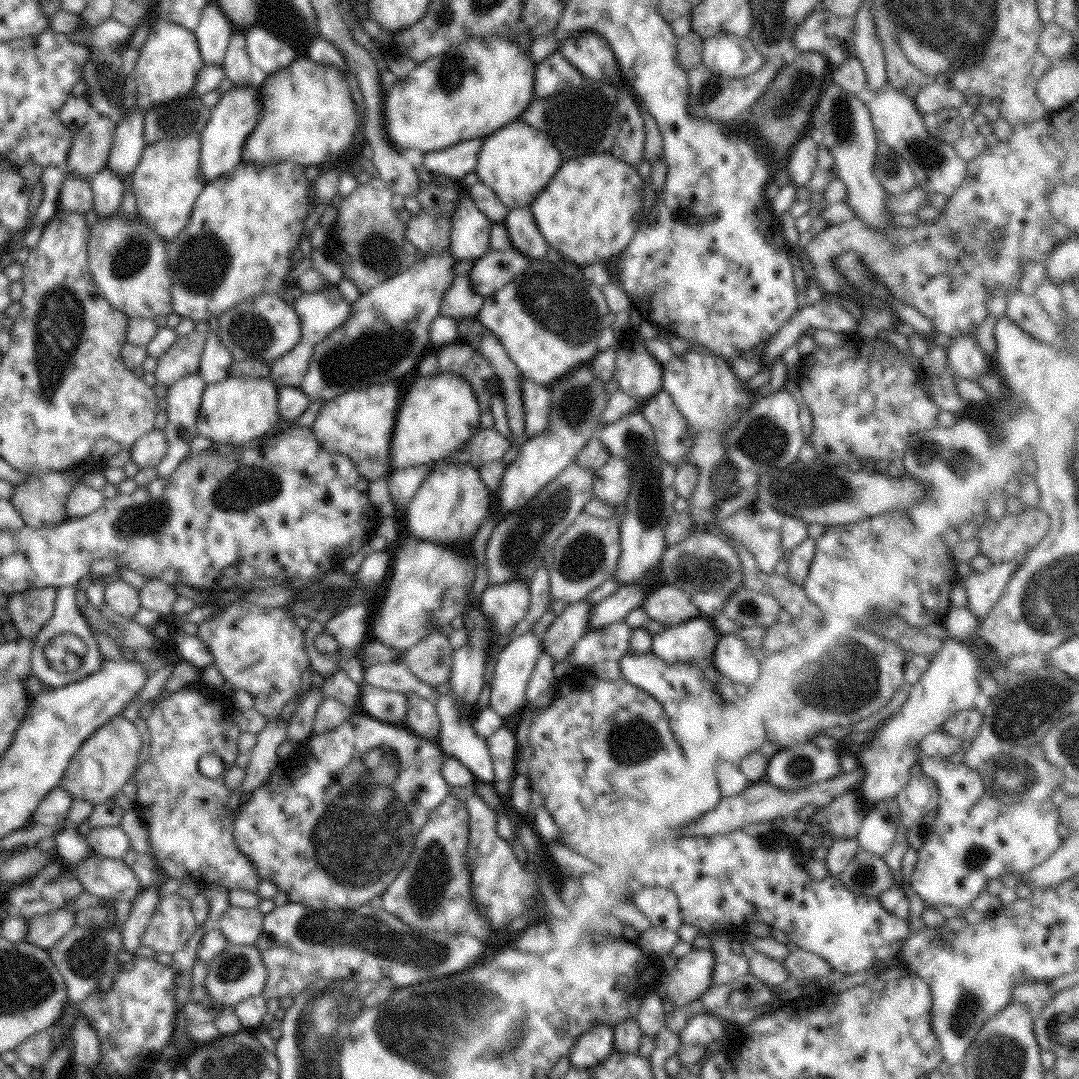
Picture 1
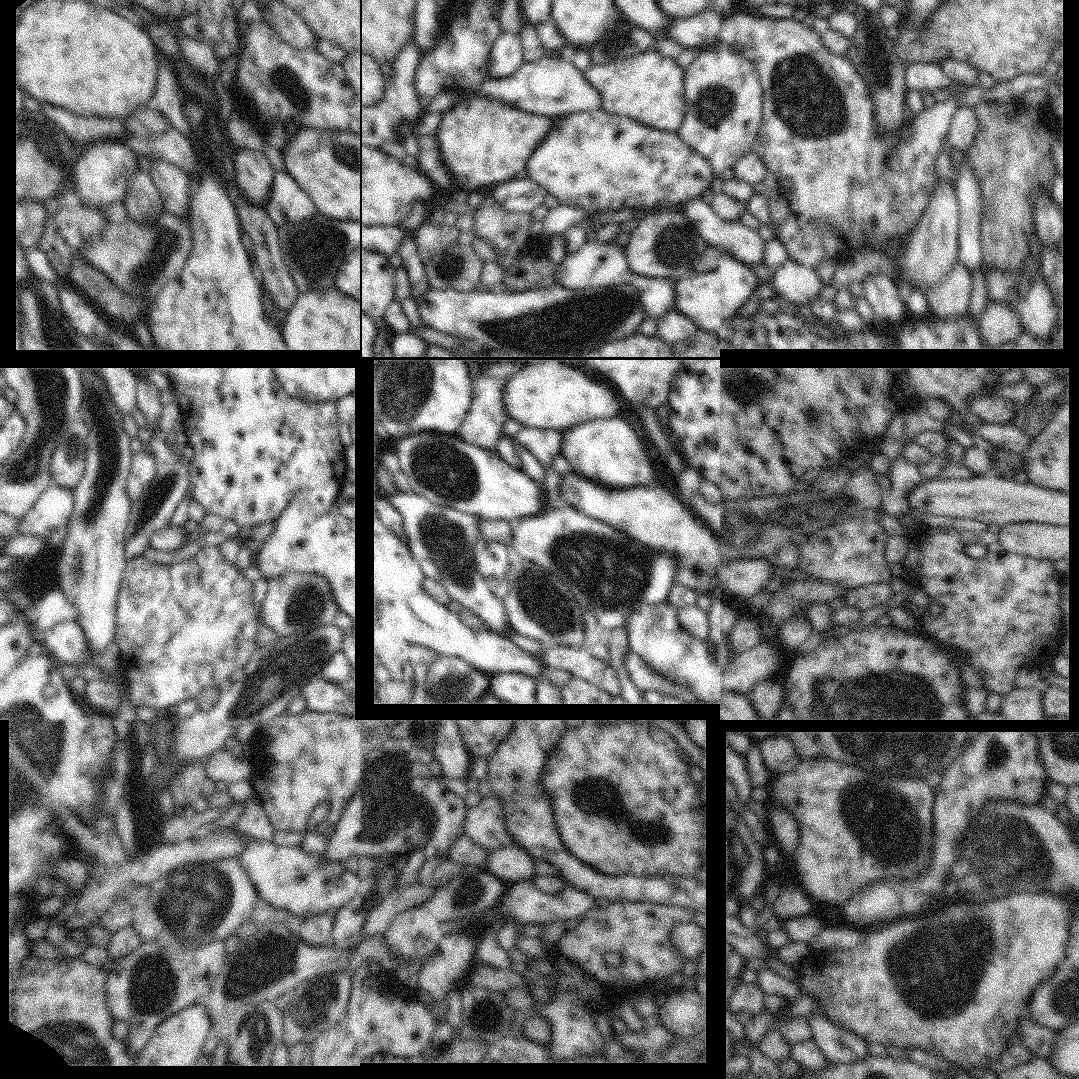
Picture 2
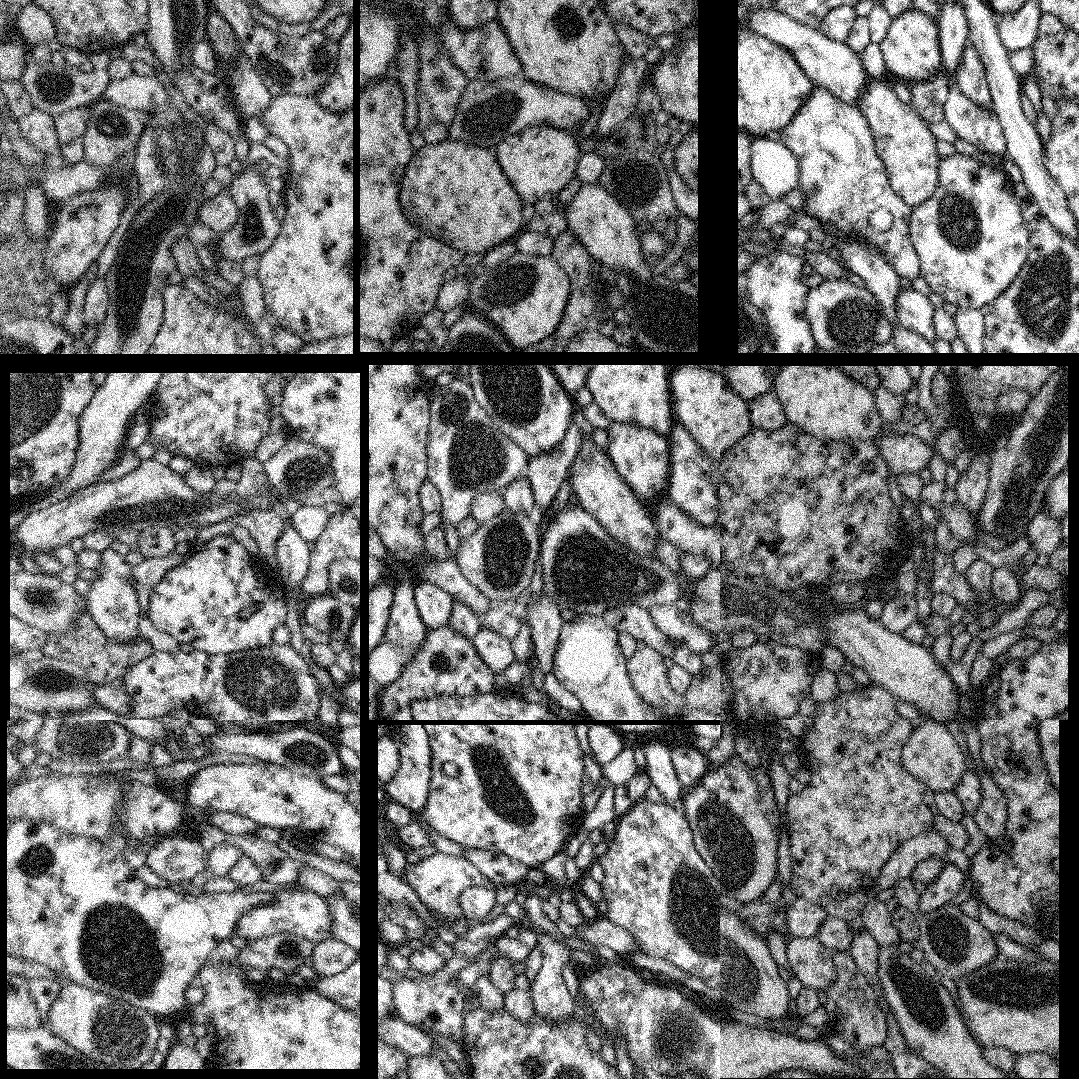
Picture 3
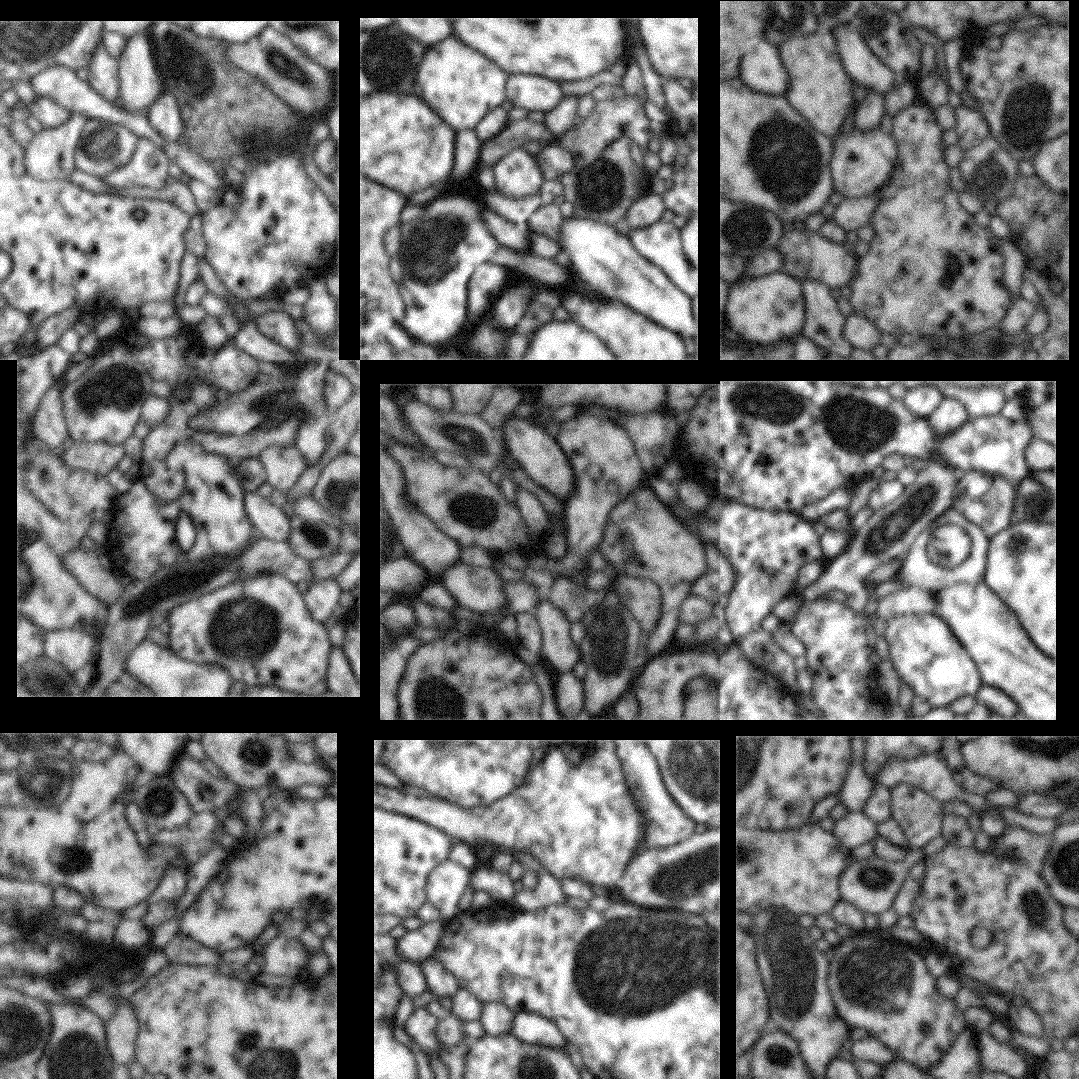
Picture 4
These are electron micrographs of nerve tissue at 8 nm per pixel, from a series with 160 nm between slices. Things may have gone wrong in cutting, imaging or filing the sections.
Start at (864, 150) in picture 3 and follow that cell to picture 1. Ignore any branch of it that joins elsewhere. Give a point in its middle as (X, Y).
(239, 244)

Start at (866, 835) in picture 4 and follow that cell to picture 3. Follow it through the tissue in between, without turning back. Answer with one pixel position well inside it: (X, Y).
(802, 918)

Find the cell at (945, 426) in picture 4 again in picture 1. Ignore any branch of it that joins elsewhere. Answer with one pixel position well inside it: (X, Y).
(42, 501)

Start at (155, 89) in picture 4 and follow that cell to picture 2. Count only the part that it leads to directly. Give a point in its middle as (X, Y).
(91, 561)

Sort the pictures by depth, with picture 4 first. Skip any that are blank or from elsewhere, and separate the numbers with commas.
4, 1, 2, 3

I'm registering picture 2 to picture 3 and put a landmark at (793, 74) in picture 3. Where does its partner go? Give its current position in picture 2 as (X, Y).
(506, 114)

